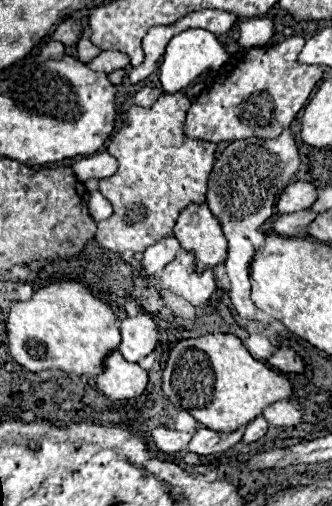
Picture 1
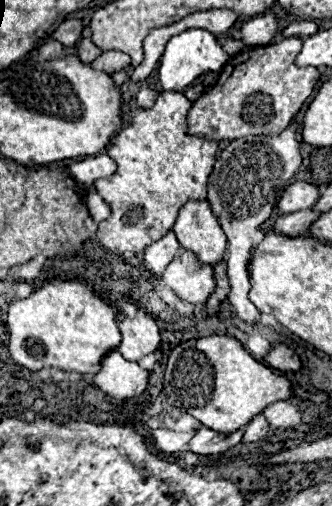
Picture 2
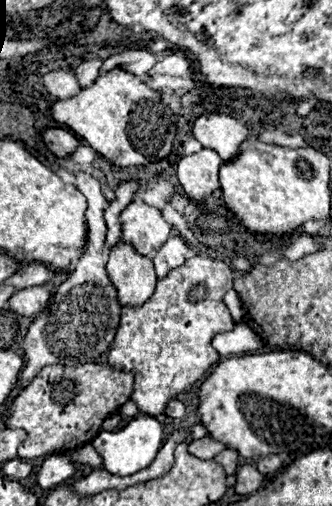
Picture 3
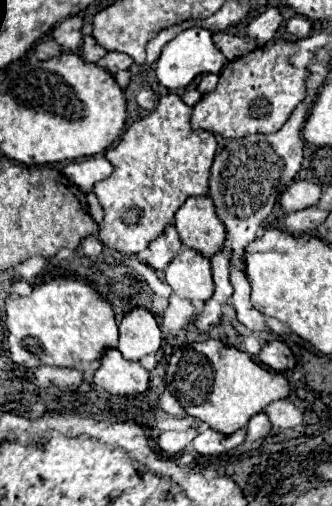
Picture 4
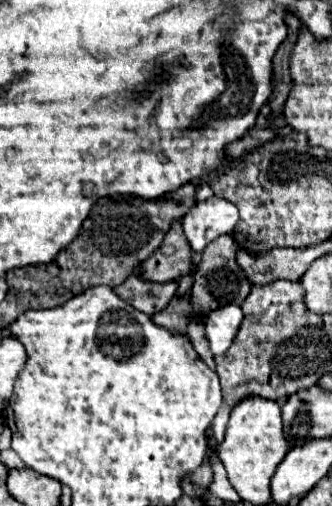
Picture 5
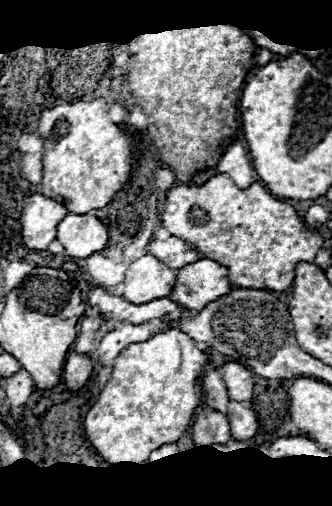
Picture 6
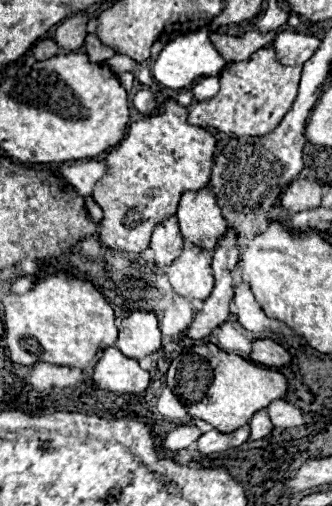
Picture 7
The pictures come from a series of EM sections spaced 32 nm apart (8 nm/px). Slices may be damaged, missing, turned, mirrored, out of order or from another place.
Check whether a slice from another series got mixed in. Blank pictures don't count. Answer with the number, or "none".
5

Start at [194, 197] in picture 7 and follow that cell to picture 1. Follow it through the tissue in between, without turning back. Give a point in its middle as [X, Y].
[197, 231]

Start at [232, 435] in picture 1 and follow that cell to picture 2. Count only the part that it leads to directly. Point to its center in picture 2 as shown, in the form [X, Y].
[206, 442]

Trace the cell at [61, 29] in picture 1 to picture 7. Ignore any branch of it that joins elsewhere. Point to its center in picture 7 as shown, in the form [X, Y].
[71, 36]

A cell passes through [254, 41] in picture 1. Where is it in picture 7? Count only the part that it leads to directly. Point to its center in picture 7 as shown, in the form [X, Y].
[274, 18]

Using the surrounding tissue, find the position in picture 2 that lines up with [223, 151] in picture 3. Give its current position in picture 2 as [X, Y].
[116, 359]

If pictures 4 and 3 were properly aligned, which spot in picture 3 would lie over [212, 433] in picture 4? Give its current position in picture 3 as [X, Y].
[133, 70]

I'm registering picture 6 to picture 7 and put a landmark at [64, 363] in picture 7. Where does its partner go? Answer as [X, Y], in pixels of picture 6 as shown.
[45, 164]

